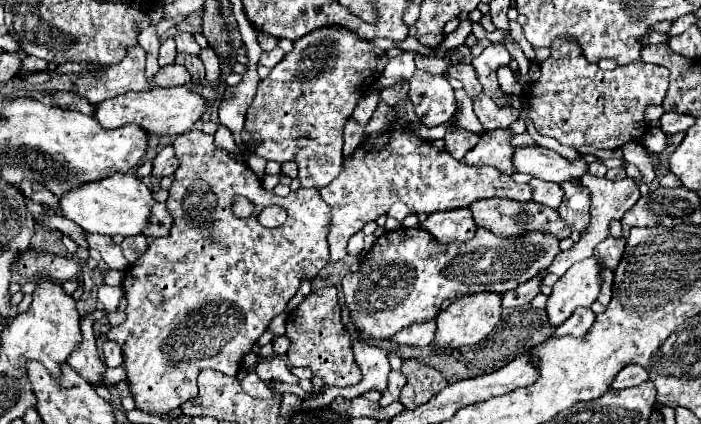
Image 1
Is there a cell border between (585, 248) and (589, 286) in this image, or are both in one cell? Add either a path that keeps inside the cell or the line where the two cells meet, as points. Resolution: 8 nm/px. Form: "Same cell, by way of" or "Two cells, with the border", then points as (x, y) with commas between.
Two cells, with the border (561, 276), (564, 275), (575, 263), (581, 262), (582, 260), (587, 260), (588, 258), (591, 258), (594, 255)

